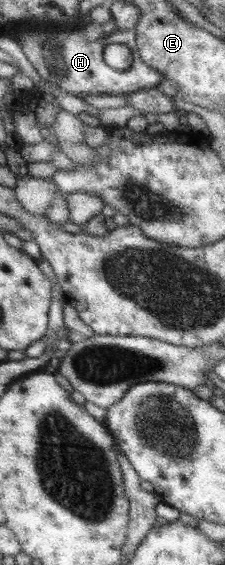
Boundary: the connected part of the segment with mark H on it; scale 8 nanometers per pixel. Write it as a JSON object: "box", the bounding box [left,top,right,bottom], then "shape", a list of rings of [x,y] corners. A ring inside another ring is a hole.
{"box":[19,26,163,98],"shape":[[[92,26],[76,30],[27,30],[19,36],[23,52],[38,71],[39,77],[65,95],[73,94],[78,98],[98,95],[131,95],[144,89],[156,88],[163,75],[143,62],[140,57],[134,28],[131,30],[111,30],[108,28],[103,38],[89,41],[85,31]],[[108,44],[124,44],[133,53],[132,65],[127,70],[117,70],[105,62],[103,51]]]}

